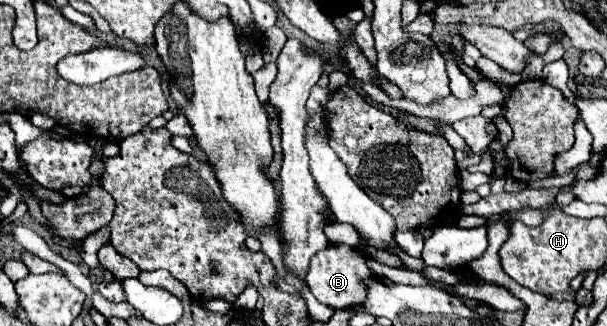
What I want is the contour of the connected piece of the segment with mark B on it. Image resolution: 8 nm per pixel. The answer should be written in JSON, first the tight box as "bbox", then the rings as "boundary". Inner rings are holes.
{"bbox":[307,244,371,310],"boundary":[[[329,244],[325,250],[317,252],[311,258],[311,268],[307,274],[307,286],[309,286],[311,294],[321,304],[327,304],[335,310],[355,308],[355,306],[363,304],[367,298],[367,290],[361,284],[361,280],[365,276],[371,276],[371,272],[365,264],[365,256],[361,252],[357,252],[355,248],[345,246],[345,244]]]}

